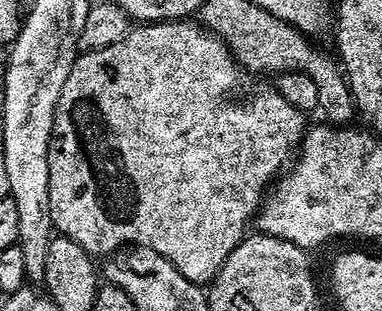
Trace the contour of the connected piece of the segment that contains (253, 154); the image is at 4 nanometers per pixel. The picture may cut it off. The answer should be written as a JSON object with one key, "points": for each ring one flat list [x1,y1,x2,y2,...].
{"points":[[145,22,130,27,129,33,119,42,103,46,103,50,82,51,74,60,67,74,67,82,63,82,63,90,57,99,53,133,49,139,49,218,52,227,60,235,79,242,79,246,91,254,112,254,126,246,150,248,160,256,167,257,181,271,183,278,192,284,204,285,212,281,225,259,241,243,247,232,245,227,249,219,251,224,255,213,262,207,267,189,278,179,279,173,300,145,307,121,303,113,291,106,291,102,287,102,287,98,280,96,276,90,261,92,243,101,238,108,233,104,225,104,225,95,237,84,239,65,229,49,213,33,205,31,196,23,189,23,193,22]]}

